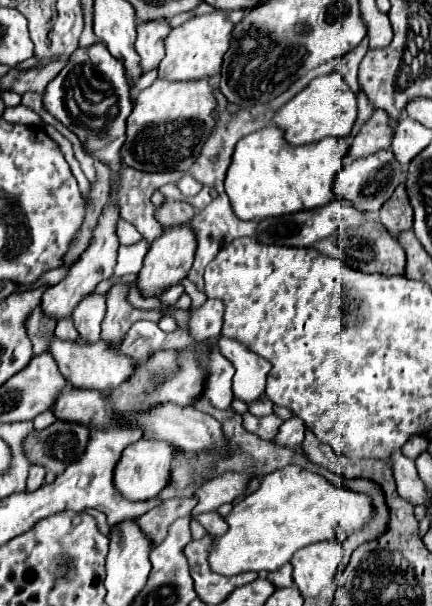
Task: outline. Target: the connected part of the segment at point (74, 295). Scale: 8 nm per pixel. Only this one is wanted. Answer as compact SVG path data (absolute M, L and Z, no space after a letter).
M110 194L108 208L102 212L100 220L98 220L98 226L96 226L96 230L94 230L92 244L82 252L82 256L80 256L78 262L68 270L68 274L66 274L66 278L64 278L62 282L58 282L56 286L46 288L46 294L42 296L42 304L40 304L44 316L54 318L54 320L70 318L73 310L80 304L80 300L82 300L84 296L88 296L98 282L108 280L108 278L114 274L116 250L118 250L118 238L116 238L116 234L114 234L114 230L116 230L116 220L118 220L118 208L116 208L116 204L114 204L114 196Z

